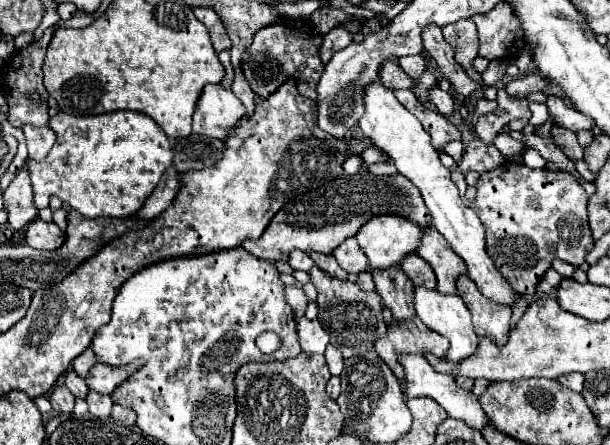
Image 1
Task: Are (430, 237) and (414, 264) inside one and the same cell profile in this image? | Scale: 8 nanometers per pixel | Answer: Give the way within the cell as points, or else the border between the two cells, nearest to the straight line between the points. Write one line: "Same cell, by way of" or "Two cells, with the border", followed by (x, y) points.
Two cells, with the border (416, 253), (420, 255), (422, 259), (425, 259), (430, 264), (430, 267), (432, 267), (432, 269), (434, 270), (437, 279), (436, 289)

